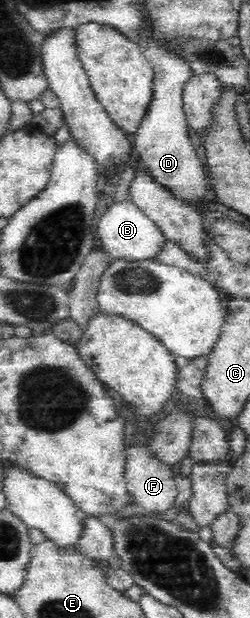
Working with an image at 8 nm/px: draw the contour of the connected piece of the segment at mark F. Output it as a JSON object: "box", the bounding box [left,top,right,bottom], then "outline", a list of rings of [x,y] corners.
{"box":[125,438,178,515],"outline":[[[136,438],[128,444],[127,463],[125,465],[125,485],[130,504],[144,508],[150,515],[165,515],[166,512],[174,510],[176,499],[178,499],[178,489],[175,485],[175,474],[170,467],[160,464],[151,459],[149,453],[142,449],[144,441]]]}

